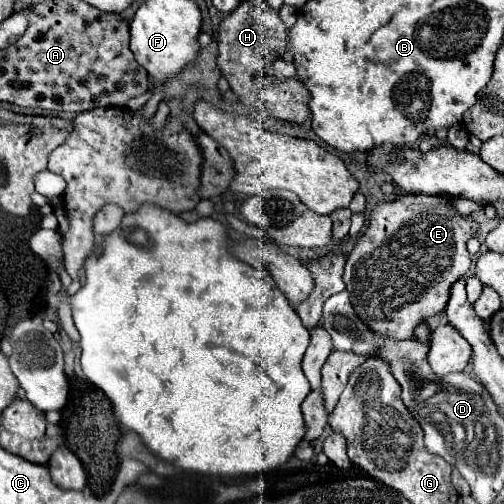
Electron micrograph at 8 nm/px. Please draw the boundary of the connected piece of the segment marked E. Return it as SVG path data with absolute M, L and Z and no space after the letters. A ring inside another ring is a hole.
M398 195L394 201L382 201L378 205L372 207L370 219L368 219L368 229L358 237L354 249L350 251L346 265L344 265L344 283L346 283L346 291L350 293L352 305L356 309L356 313L362 317L362 321L366 321L366 325L370 325L370 329L374 329L376 333L390 333L390 337L400 337L400 339L410 339L414 337L414 329L416 325L424 323L428 317L440 313L446 309L448 299L450 299L450 289L452 285L466 275L466 271L470 269L470 255L466 249L468 239L472 239L476 235L476 231L480 231L480 225L476 221L472 221L468 215L460 215L454 207L452 207L452 199L450 197L440 197L440 195Z

